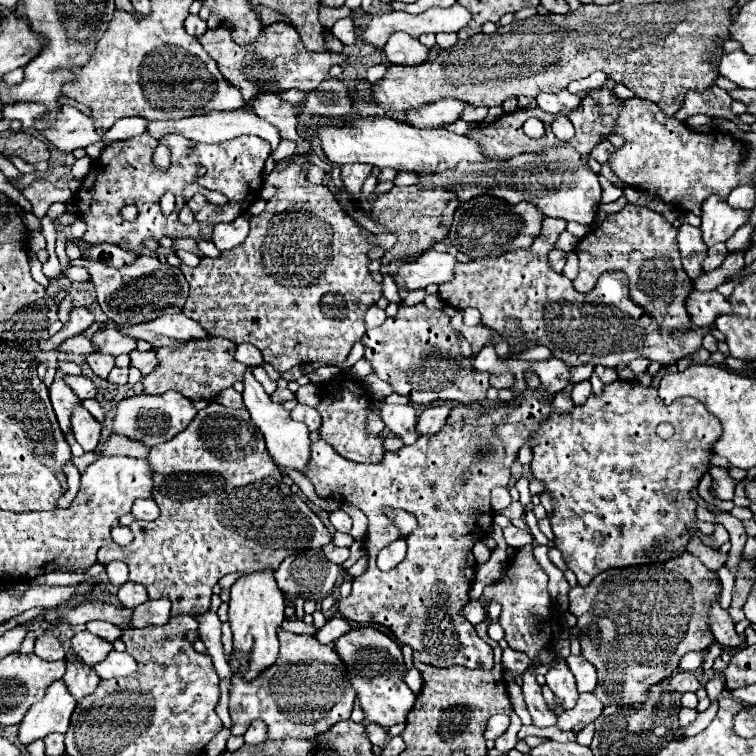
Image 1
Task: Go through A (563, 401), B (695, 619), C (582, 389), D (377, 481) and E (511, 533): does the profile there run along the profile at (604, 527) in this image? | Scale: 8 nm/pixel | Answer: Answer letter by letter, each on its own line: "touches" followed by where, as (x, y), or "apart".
A: touches (563, 411)
B: touches (629, 566)
C: touches (585, 400)
D: touches (539, 424)
E: apart

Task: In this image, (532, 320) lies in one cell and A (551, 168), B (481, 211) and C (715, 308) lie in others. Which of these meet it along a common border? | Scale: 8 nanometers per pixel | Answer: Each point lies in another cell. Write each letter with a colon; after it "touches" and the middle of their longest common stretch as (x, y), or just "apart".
A: touches (556, 217)
B: touches (517, 248)
C: touches (703, 326)

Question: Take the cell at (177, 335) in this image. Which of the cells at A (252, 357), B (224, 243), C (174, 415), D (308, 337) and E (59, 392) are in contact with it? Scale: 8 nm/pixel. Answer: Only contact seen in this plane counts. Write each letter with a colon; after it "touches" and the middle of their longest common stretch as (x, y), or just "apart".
A: apart
B: apart
C: apart
D: touches (196, 321)
E: apart

